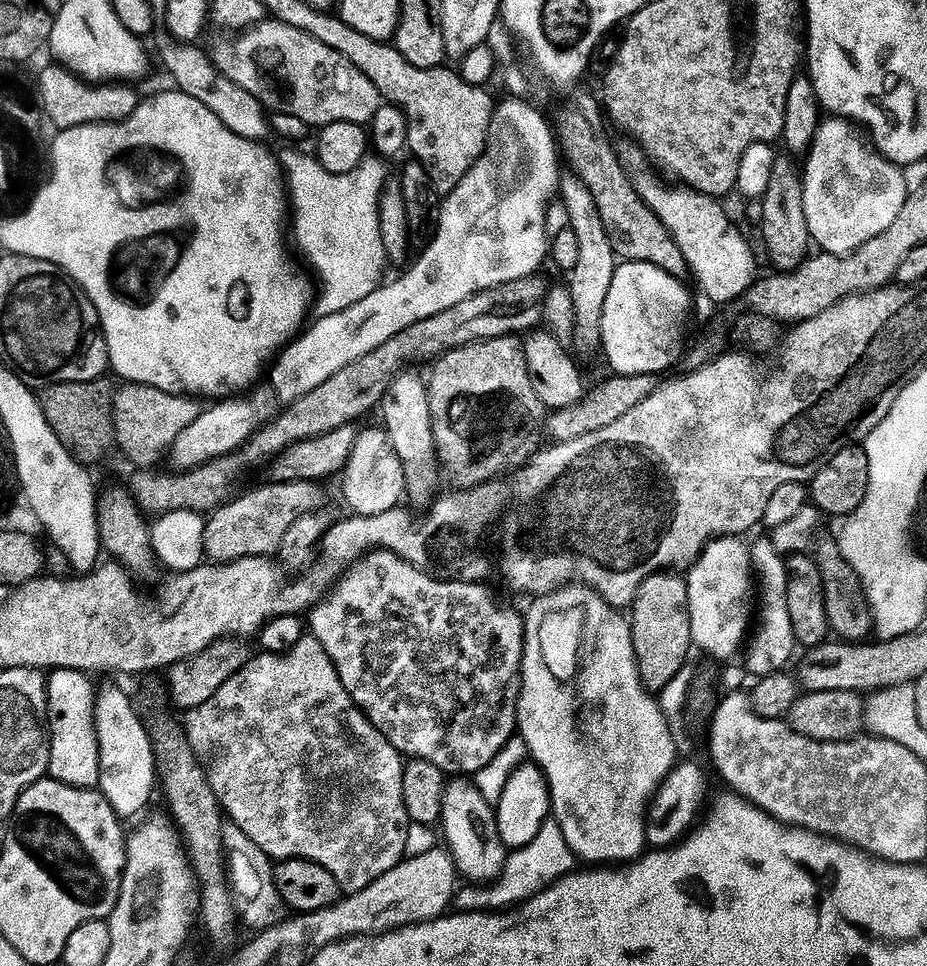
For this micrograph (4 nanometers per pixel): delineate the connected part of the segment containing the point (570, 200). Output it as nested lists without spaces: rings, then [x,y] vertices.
[[[575,178],[561,179],[558,196],[569,214],[568,227],[572,228],[578,238],[578,260],[566,276],[566,289],[572,297],[572,312],[575,316],[574,336],[584,344],[595,345],[600,338],[602,302],[606,302],[606,294],[610,291],[610,278],[614,278],[618,257],[612,251],[612,240],[602,226],[600,215],[596,213],[594,198],[590,190],[586,190],[584,183]]]

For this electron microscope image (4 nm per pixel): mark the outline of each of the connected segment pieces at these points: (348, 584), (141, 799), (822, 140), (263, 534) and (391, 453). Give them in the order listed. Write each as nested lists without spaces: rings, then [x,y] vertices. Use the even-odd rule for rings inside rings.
[[[373,550],[355,561],[339,577],[335,587],[312,605],[306,616],[306,628],[311,636],[318,638],[318,642],[322,642],[322,650],[330,654],[342,678],[342,684],[346,686],[352,700],[401,754],[408,758],[426,758],[426,762],[434,762],[434,766],[438,766],[445,774],[474,774],[492,761],[494,754],[498,754],[498,750],[502,750],[502,746],[506,746],[506,742],[513,739],[518,728],[520,663],[524,653],[524,618],[519,611],[516,613],[514,609],[499,604],[483,588],[485,586],[483,583],[468,583],[460,579],[439,579],[431,571],[428,571],[429,573],[424,571],[428,570],[403,560],[398,554]]]
[[[100,688],[96,694],[96,737],[98,738],[98,791],[121,818],[139,817],[152,796],[152,784],[158,780],[158,761],[152,754],[152,743],[144,727],[141,713],[136,712],[132,700],[120,688]]]
[[[843,118],[821,119],[804,164],[802,160],[802,210],[806,210],[811,243],[819,251],[838,256],[857,251],[868,237],[890,226],[898,205],[896,184],[903,182],[905,172],[901,165],[873,150],[863,135],[855,136],[852,128]]]
[[[294,480],[294,481],[288,481],[288,482],[264,482],[262,483],[262,486],[258,486],[246,493],[244,493],[242,496],[233,497],[232,499],[229,499],[228,501],[225,501],[223,504],[221,504],[216,509],[213,509],[211,514],[207,517],[207,524],[206,524],[206,530],[204,533],[202,533],[202,539],[204,542],[204,548],[205,553],[210,557],[212,556],[214,559],[213,561],[219,562],[219,563],[228,563],[231,560],[237,560],[240,557],[246,557],[246,556],[272,556],[275,555],[280,548],[281,541],[283,540],[285,534],[287,534],[287,530],[294,521],[298,520],[302,516],[309,515],[310,513],[313,513],[314,511],[318,510],[318,506],[323,502],[324,500],[324,494],[320,488],[320,484],[317,481],[313,480]]]
[[[378,426],[357,433],[341,478],[344,500],[359,516],[373,516],[397,507],[406,492],[401,460],[389,441],[387,431]]]

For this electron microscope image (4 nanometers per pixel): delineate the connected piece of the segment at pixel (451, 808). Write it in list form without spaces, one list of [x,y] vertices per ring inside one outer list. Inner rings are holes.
[[[452,778],[445,783],[438,828],[443,843],[456,861],[457,873],[465,881],[486,885],[499,877],[510,852],[499,837],[495,807],[482,798],[471,779]]]

